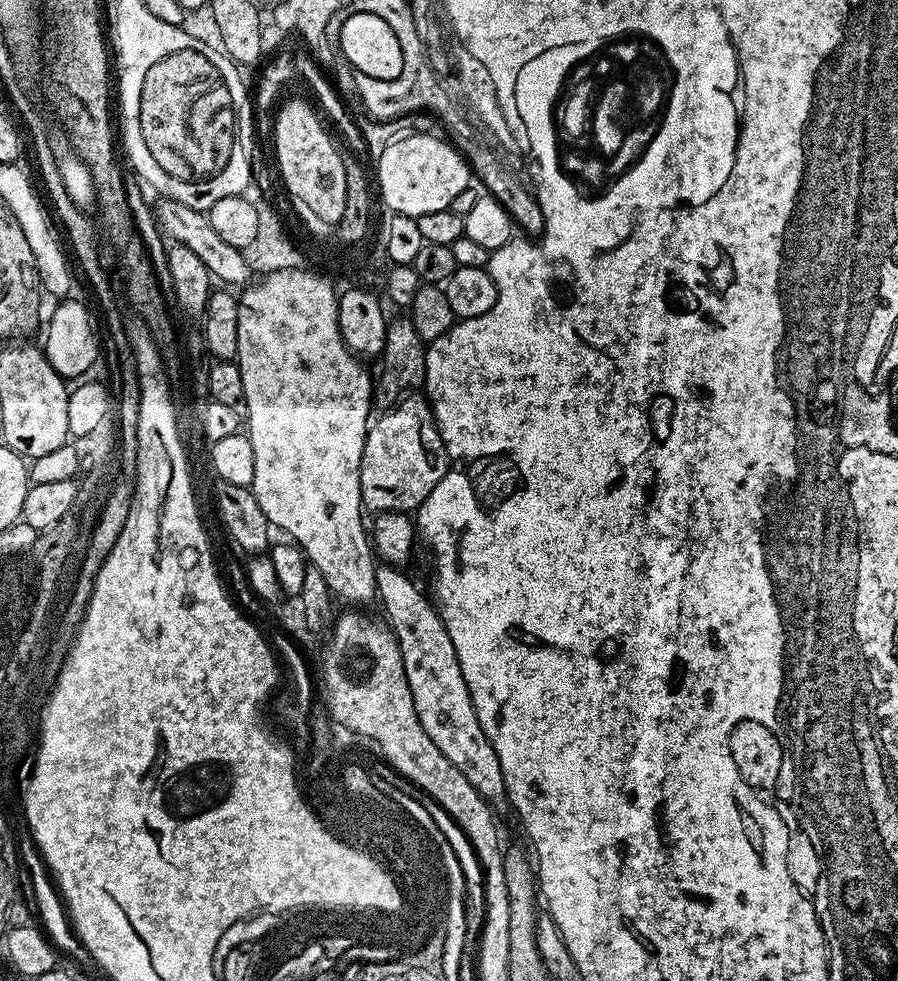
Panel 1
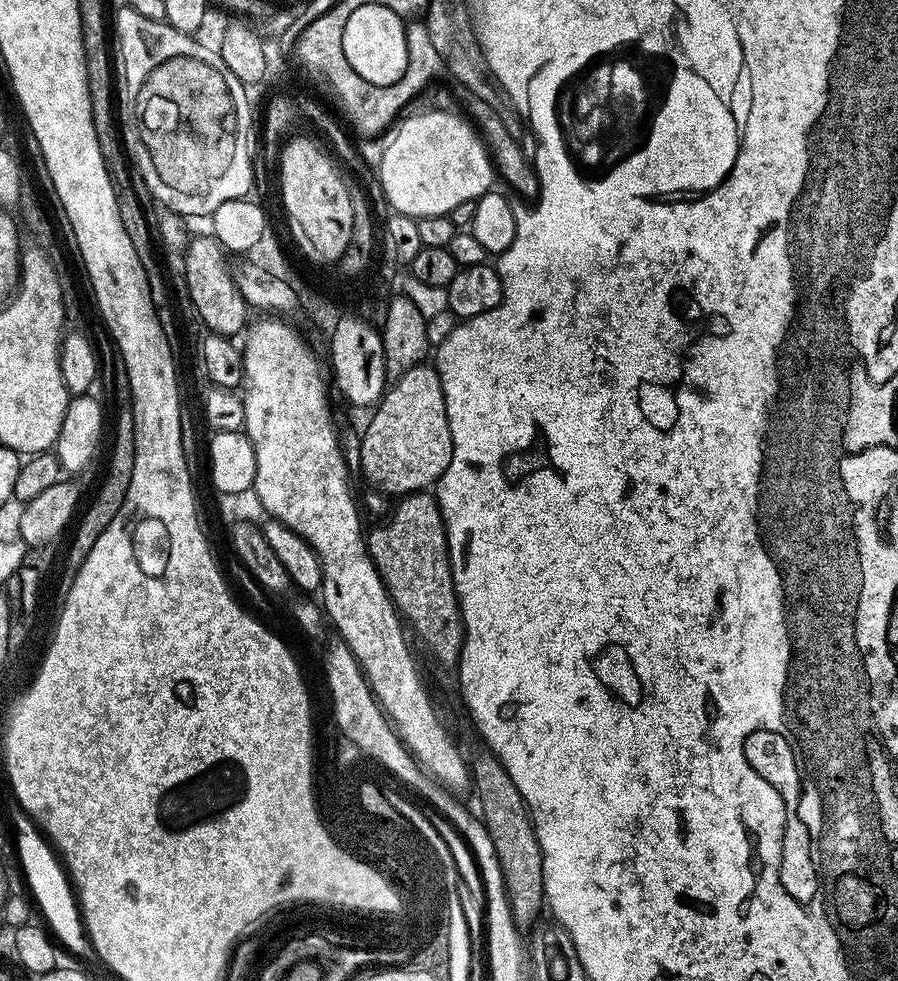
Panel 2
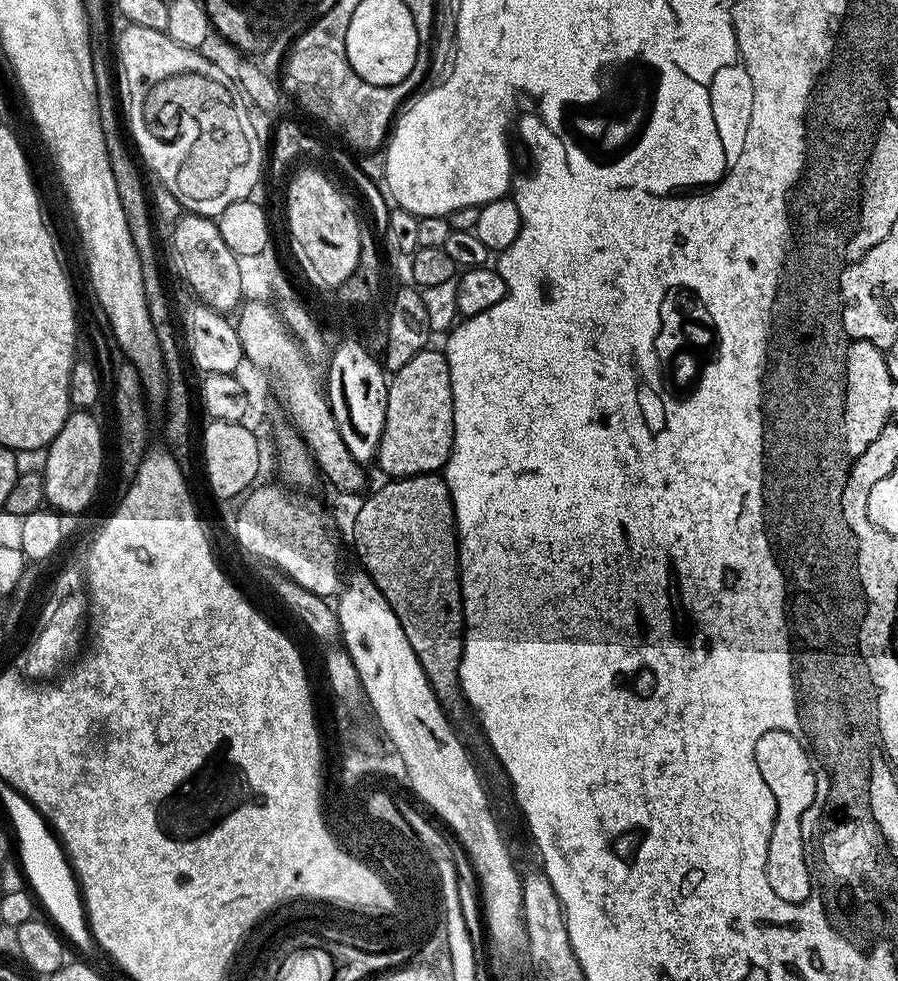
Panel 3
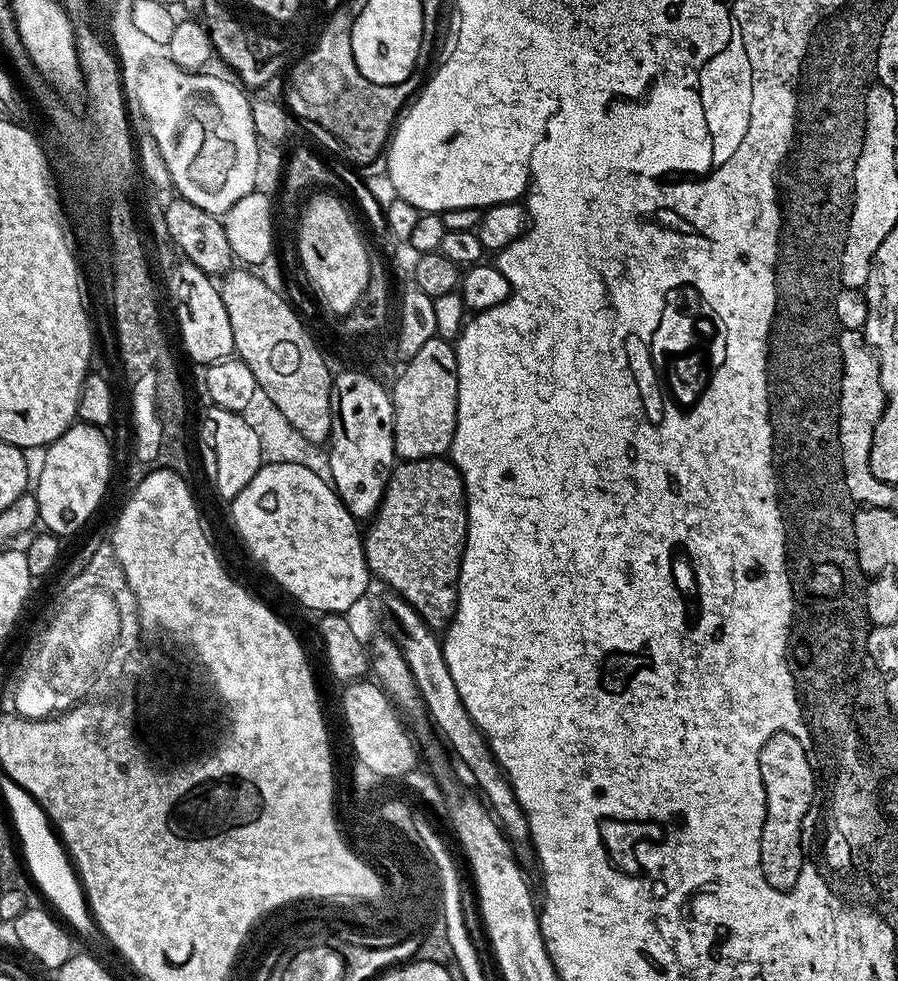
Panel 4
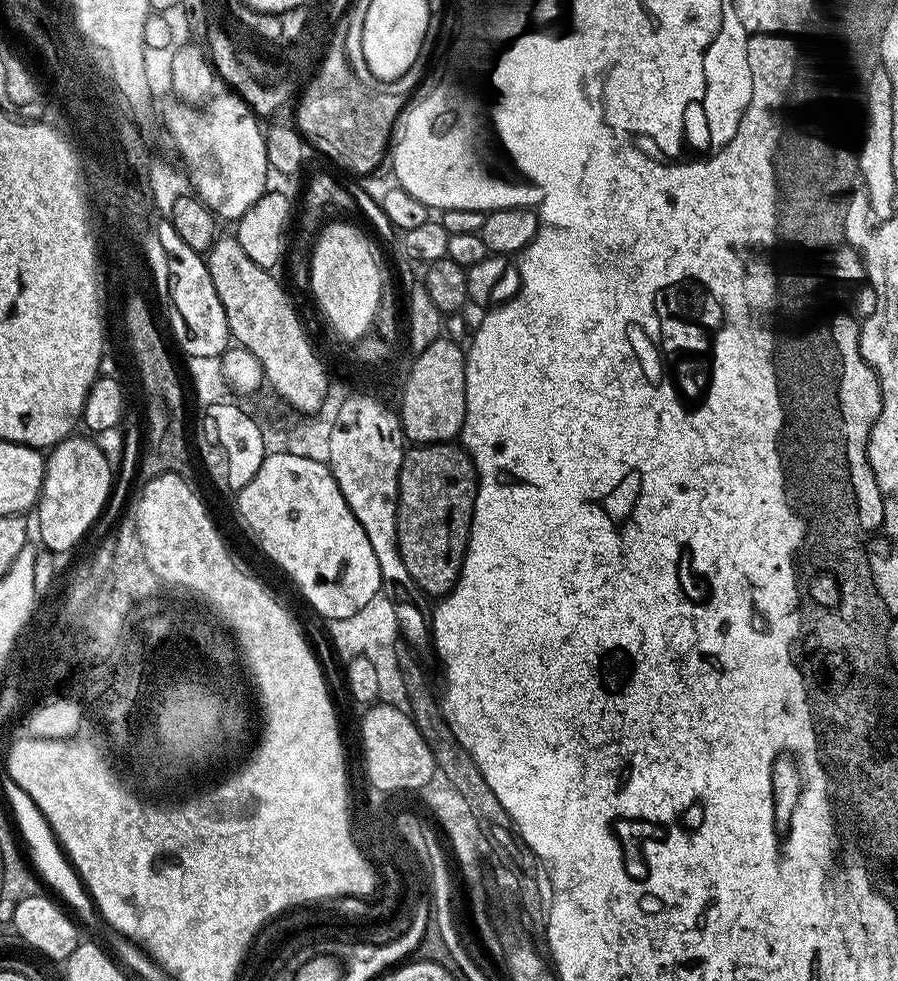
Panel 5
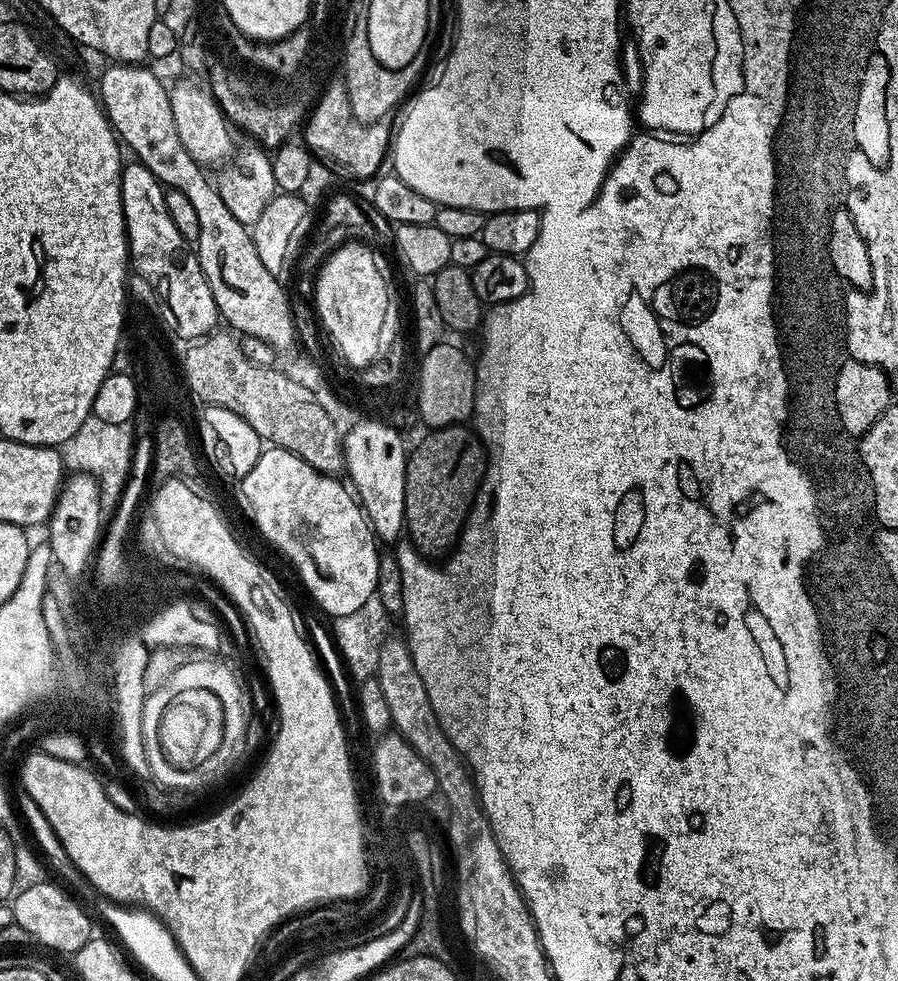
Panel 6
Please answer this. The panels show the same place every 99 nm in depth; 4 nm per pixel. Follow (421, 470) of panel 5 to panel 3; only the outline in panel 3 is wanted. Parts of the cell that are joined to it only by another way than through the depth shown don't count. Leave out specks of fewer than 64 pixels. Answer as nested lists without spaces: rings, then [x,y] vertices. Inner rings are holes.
[[[434,472],[407,476],[406,478],[388,478],[383,482],[385,484],[377,492],[370,494],[368,492],[364,496],[362,510],[359,511],[358,518],[355,519],[354,530],[350,535],[352,548],[356,551],[357,558],[360,559],[359,567],[374,582],[374,586],[378,586],[378,590],[382,590],[382,598],[386,598],[386,602],[390,602],[390,610],[394,610],[394,614],[406,634],[406,642],[410,642],[410,646],[414,650],[414,654],[418,658],[418,662],[438,698],[438,702],[444,707],[444,712],[449,720],[459,722],[464,715],[469,715],[470,709],[467,700],[464,699],[464,691],[460,685],[460,662],[462,660],[462,650],[464,649],[464,599],[460,589],[460,542],[456,539],[456,515],[452,505],[452,495],[443,475]]]

